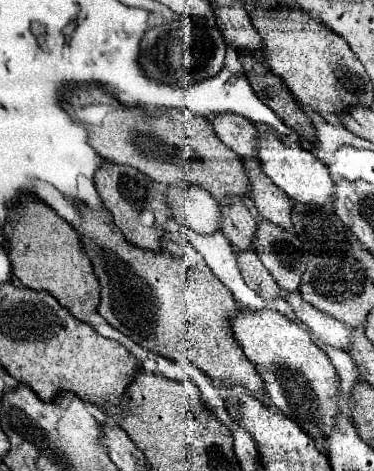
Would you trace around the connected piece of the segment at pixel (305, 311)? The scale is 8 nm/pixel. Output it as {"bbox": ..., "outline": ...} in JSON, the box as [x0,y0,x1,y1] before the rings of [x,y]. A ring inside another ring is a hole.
{"bbox":[283,291,351,351],"outline":[[[283,291],[283,299],[291,305],[295,315],[309,327],[309,331],[319,341],[349,351],[351,339],[349,339],[349,327],[347,325],[343,325],[335,317],[311,307],[311,303],[307,303],[299,291],[293,291],[293,293]]]}

